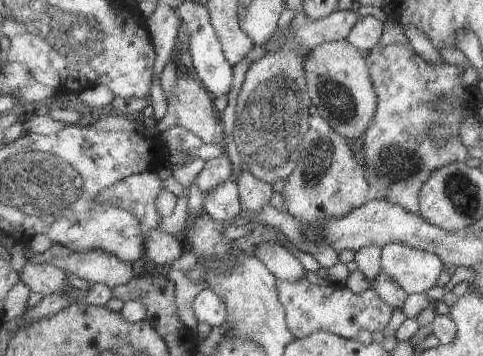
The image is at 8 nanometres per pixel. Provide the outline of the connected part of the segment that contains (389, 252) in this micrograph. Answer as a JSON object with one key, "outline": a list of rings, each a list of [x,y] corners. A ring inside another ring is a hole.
{"outline":[[[393,242],[383,248],[382,264],[382,270],[413,296],[426,293],[438,284],[445,260],[432,251]]]}

